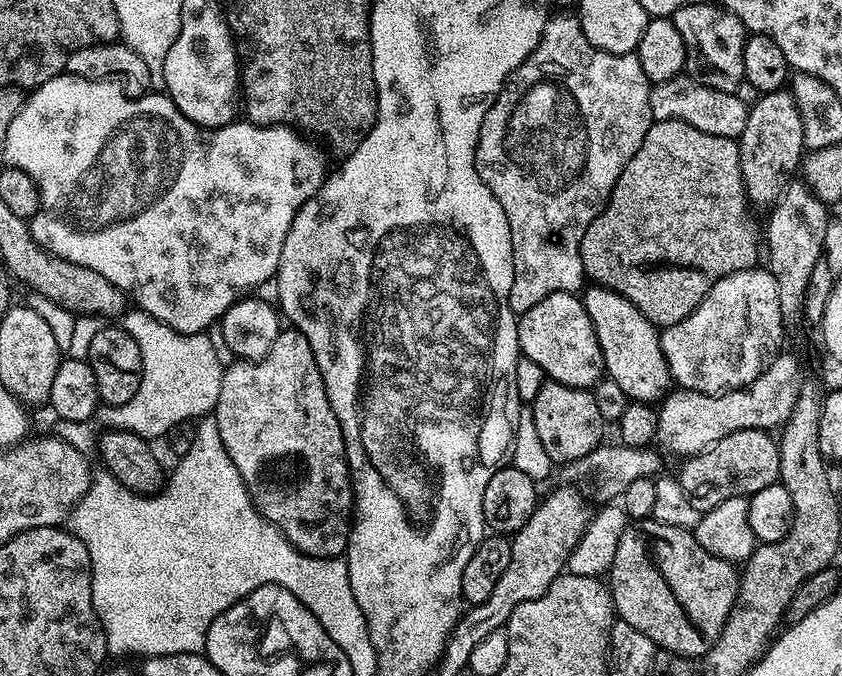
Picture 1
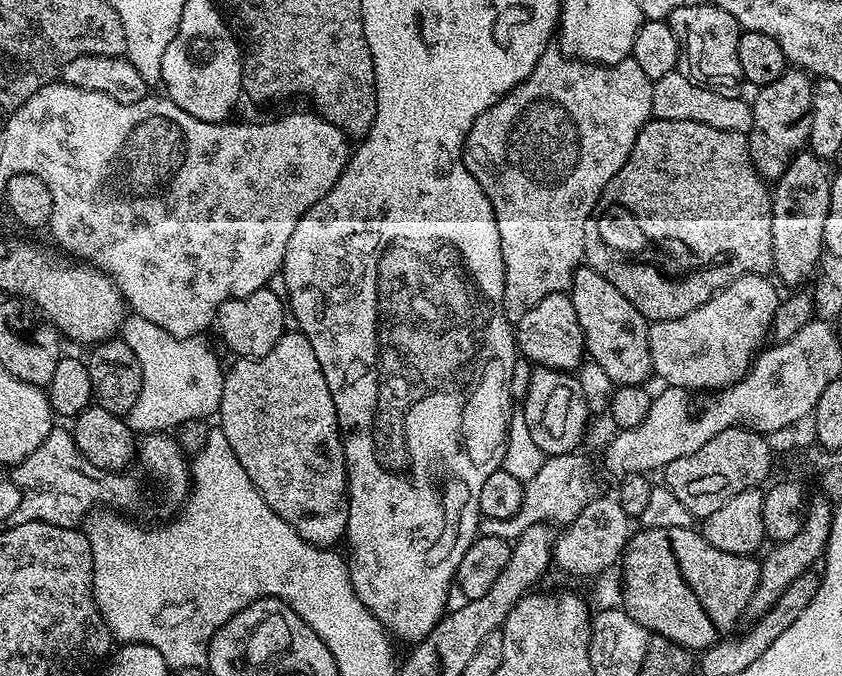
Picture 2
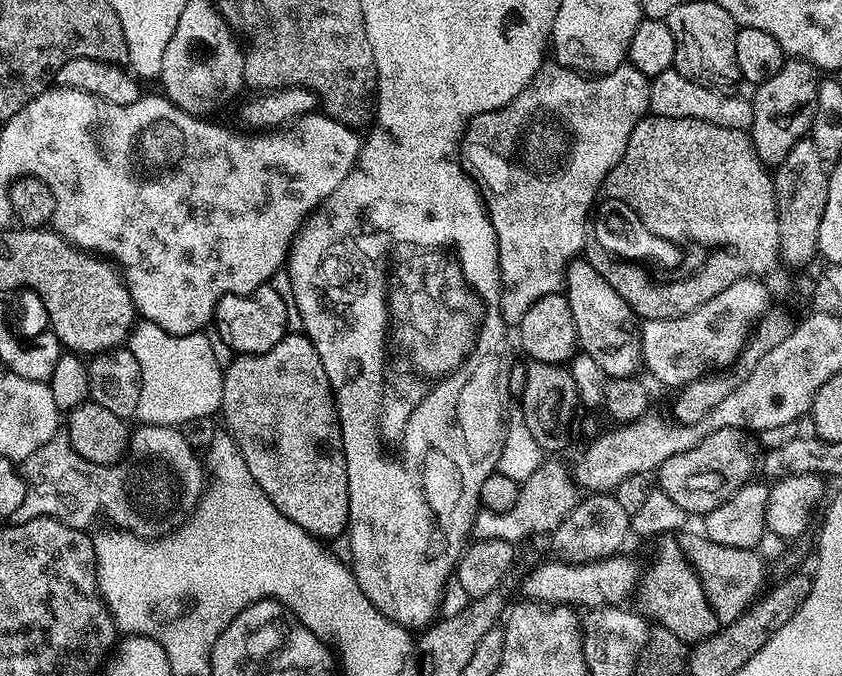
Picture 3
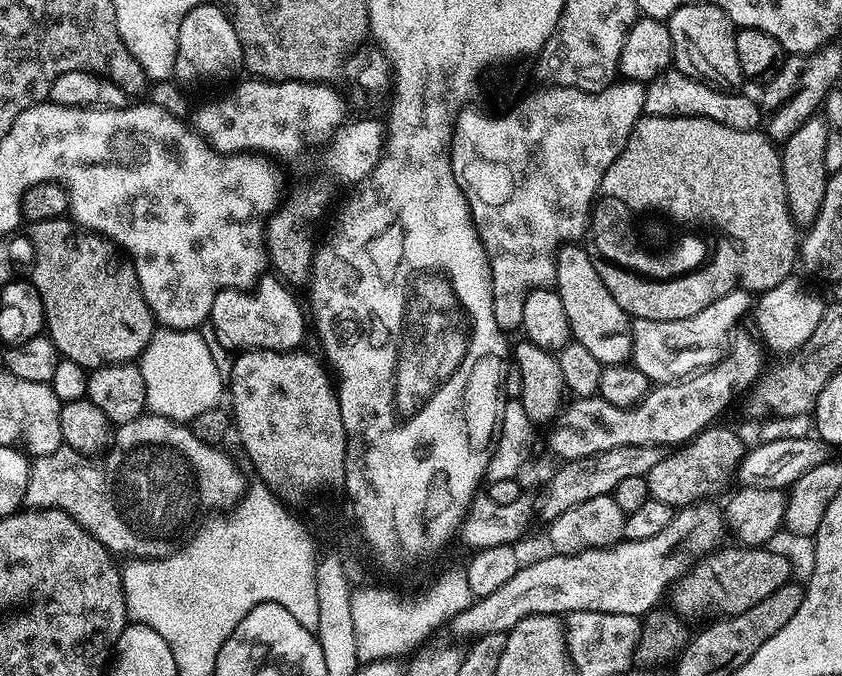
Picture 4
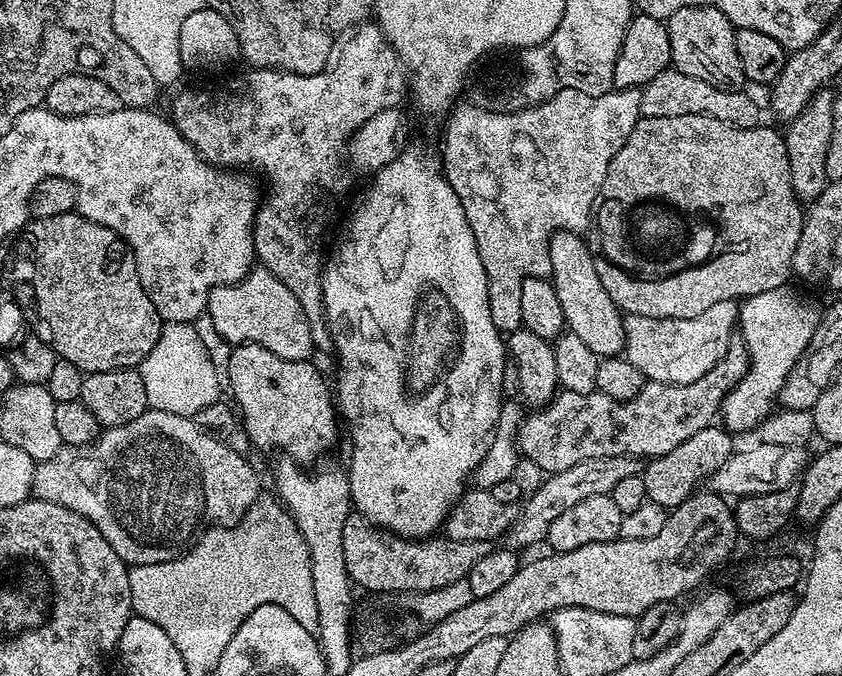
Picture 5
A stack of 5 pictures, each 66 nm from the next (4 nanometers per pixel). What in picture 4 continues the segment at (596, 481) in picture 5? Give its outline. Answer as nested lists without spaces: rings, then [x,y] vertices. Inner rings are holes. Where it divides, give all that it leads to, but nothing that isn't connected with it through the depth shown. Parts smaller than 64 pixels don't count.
[[[651,444],[640,446],[618,446],[614,450],[598,452],[595,456],[583,456],[577,460],[563,461],[560,469],[552,476],[548,489],[544,492],[544,501],[539,501],[538,510],[546,522],[558,518],[558,514],[566,514],[570,506],[578,506],[578,502],[586,502],[586,498],[598,498],[612,494],[622,478],[635,476],[647,477],[648,471],[658,466],[662,452]]]

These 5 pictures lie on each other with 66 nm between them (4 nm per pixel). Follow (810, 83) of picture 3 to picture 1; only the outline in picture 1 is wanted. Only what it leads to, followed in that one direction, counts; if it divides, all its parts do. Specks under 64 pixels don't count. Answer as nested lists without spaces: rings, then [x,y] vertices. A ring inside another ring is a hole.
[[[782,87],[773,92],[765,92],[751,105],[746,118],[746,130],[738,138],[742,178],[753,205],[771,206],[782,194],[782,190],[793,179],[792,172],[801,167],[806,155],[802,138],[802,114],[796,105],[794,94]]]

